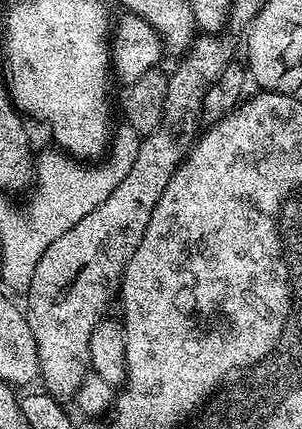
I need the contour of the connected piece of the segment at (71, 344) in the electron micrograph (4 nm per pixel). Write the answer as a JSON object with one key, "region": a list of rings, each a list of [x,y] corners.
{"region":[[[202,33],[186,48],[181,56],[182,64],[168,75],[168,97],[164,97],[164,117],[160,121],[160,129],[142,139],[136,161],[132,169],[128,169],[128,177],[124,177],[124,181],[120,181],[120,185],[116,185],[116,189],[108,193],[108,201],[96,205],[96,209],[88,213],[88,217],[76,221],[76,225],[72,225],[68,233],[56,237],[56,241],[52,241],[52,245],[44,249],[44,257],[36,261],[36,269],[32,269],[32,281],[24,291],[26,320],[36,341],[41,382],[46,382],[45,390],[55,397],[73,397],[78,392],[80,381],[90,371],[88,341],[92,337],[92,329],[96,329],[96,325],[104,317],[105,311],[102,310],[110,299],[110,287],[119,286],[132,253],[136,253],[136,245],[144,241],[144,229],[148,229],[148,221],[152,221],[152,209],[156,209],[160,193],[168,189],[168,181],[172,181],[176,169],[198,141],[200,128],[204,123],[208,89],[212,89],[220,73],[224,73],[224,69],[235,62],[236,55],[230,48],[229,41],[221,39],[222,37],[218,33]]]}

